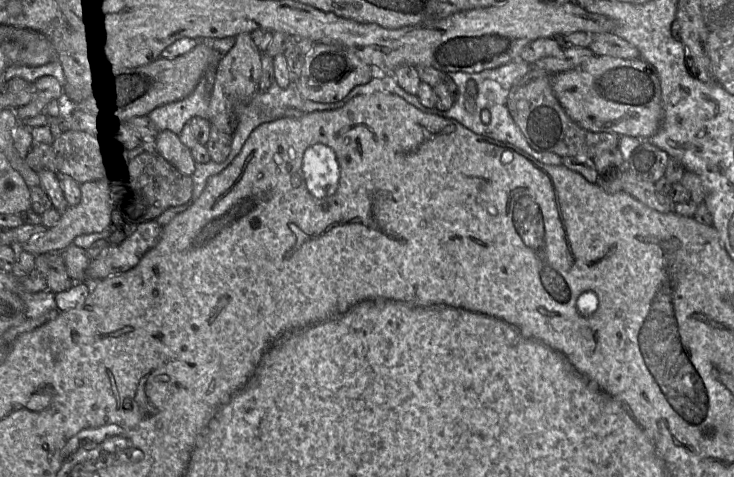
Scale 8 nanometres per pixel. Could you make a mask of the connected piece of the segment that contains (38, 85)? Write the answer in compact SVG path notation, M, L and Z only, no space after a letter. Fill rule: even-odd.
M42 77L33 84L30 102L15 110L19 121L43 114L46 106L64 95L64 89L54 77Z

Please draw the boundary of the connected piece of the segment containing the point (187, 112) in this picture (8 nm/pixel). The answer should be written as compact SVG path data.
M203 76L194 91L186 98L157 107L148 116L158 132L170 130L179 135L184 125L193 117L208 119L212 89L211 82Z

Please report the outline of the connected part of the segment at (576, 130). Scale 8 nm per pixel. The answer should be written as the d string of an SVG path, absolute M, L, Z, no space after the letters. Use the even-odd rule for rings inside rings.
M530 69L514 84L508 95L509 113L529 145L536 151L551 152L560 157L576 156L591 159L604 151L617 148L619 135L586 130L567 115L553 92L552 75L545 70Z

